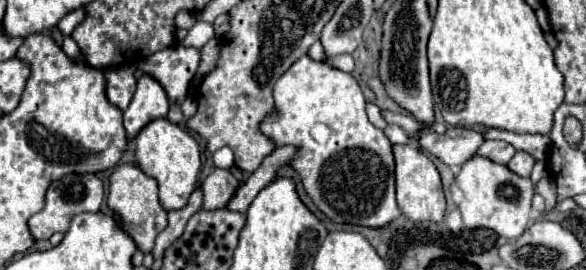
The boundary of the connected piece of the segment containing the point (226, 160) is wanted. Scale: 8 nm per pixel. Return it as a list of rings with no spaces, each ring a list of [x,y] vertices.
[[[225,148],[217,150],[213,154],[213,162],[217,168],[231,168],[233,166],[233,150],[225,150]]]

